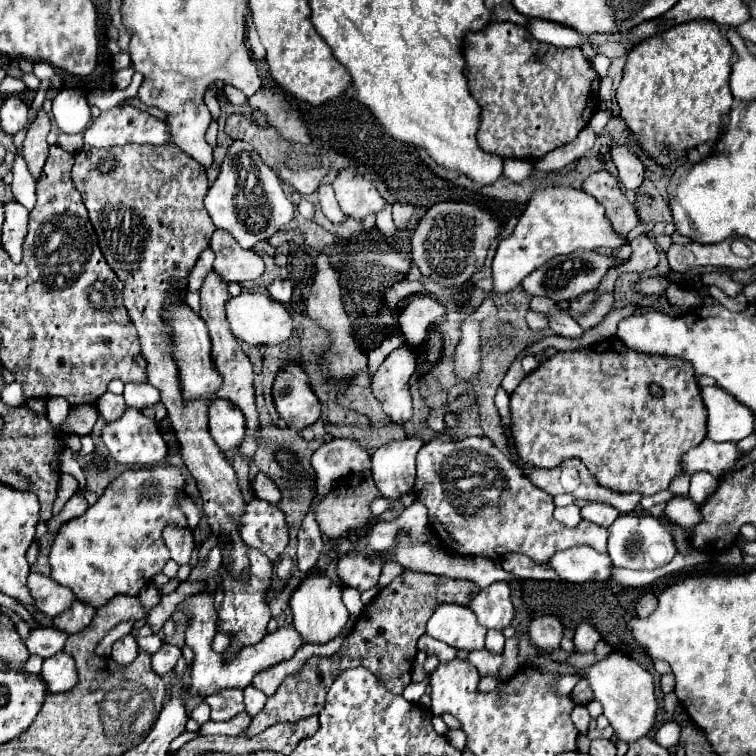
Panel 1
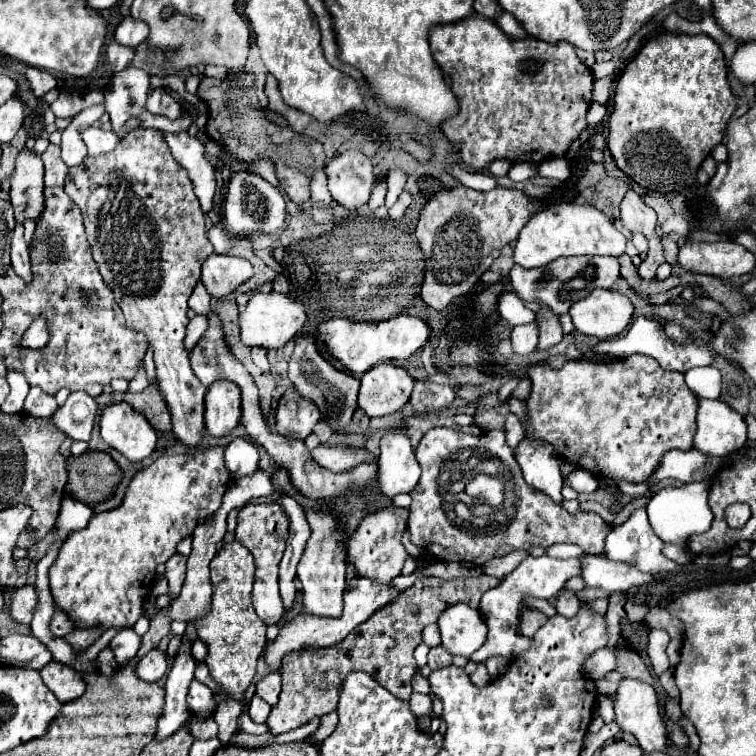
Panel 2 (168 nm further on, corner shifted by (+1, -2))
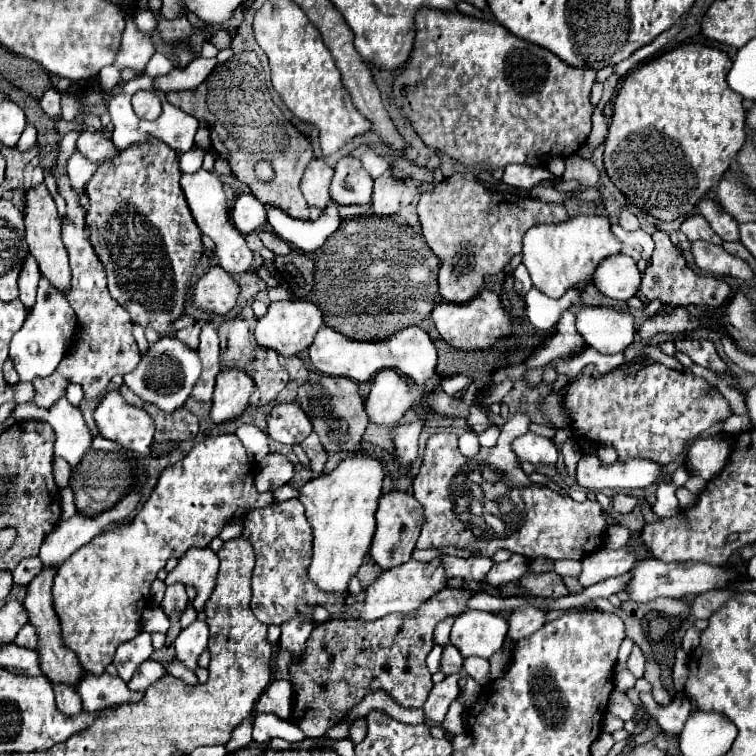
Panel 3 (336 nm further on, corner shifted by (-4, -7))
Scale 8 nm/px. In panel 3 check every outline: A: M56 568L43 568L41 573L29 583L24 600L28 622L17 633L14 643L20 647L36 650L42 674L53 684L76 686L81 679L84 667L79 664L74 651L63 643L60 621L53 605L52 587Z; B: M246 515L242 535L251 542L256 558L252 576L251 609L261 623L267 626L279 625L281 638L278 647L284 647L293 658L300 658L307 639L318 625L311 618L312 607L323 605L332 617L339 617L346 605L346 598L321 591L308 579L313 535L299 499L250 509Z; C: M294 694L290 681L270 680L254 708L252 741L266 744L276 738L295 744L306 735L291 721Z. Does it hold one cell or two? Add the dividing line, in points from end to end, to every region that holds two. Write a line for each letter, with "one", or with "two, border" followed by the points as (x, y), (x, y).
A: two, border (27, 622), (36, 629), (36, 649)
B: two, border (310, 618), (304, 617), (298, 612), (279, 625)
C: two, border (255, 713), (268, 712), (290, 720)

